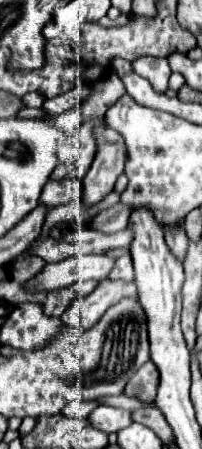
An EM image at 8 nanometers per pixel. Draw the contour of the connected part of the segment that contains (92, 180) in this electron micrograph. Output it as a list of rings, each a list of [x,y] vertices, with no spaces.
[[[104,126],[96,132],[98,136],[98,152],[96,158],[84,176],[84,206],[92,208],[102,202],[108,192],[114,190],[116,178],[124,172],[126,162],[126,146],[118,132]]]

